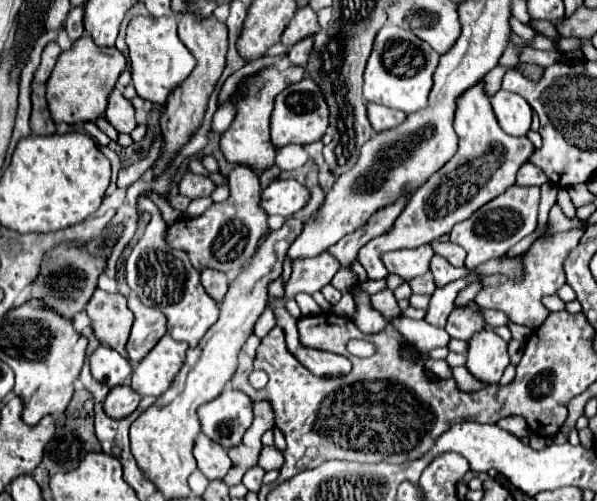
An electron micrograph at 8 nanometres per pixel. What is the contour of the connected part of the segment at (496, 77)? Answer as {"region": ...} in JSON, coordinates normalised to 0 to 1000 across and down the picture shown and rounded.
{"region":[[[831,132],[827,140],[821,140],[814,152],[811,152],[811,172],[814,172],[814,184],[824,192],[838,180],[838,168],[841,168],[841,152],[844,152],[848,136],[841,132]]]}

